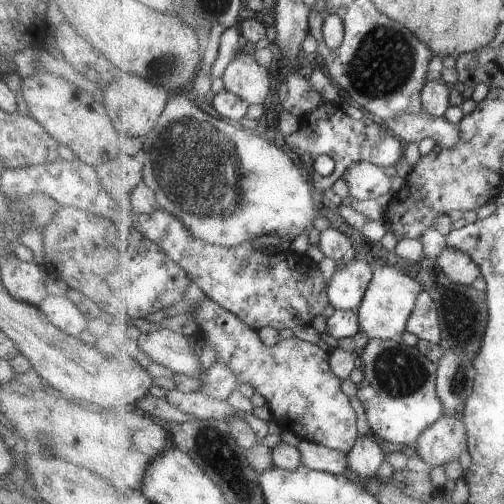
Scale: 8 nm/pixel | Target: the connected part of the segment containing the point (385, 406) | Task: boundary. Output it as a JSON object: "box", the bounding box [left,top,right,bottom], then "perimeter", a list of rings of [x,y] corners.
{"box":[357,339,447,448],"perimeter":[[[372,339],[368,348],[359,357],[360,368],[365,378],[358,386],[357,396],[365,407],[370,427],[384,440],[403,444],[404,448],[408,446],[416,448],[422,434],[438,422],[447,411],[438,392],[439,364],[425,355],[419,347],[397,340]]]}

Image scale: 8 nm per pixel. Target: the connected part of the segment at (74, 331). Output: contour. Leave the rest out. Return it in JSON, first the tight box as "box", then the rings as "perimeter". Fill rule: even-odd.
{"box":[37,295,89,337],"perimeter":[[[46,295],[37,307],[47,321],[63,333],[73,337],[85,336],[89,320],[66,296]]]}

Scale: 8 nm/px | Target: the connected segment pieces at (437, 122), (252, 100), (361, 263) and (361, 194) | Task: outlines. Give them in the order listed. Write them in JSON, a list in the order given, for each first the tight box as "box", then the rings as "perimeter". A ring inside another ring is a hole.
[{"box":[385,110,462,148],"perimeter":[[[424,110],[420,113],[404,113],[401,117],[385,121],[388,130],[400,137],[406,144],[419,143],[432,137],[441,148],[452,148],[462,138],[460,124],[454,124],[446,118],[431,115]]]},{"box":[224,47,272,104],"perimeter":[[[242,47],[229,62],[224,80],[228,89],[250,104],[264,104],[272,92],[270,70],[256,60],[255,49]]]},{"box":[329,258,373,312],"perimeter":[[[355,258],[345,267],[338,267],[329,282],[332,304],[336,309],[359,312],[373,278],[372,264],[364,258]]]},{"box":[343,161,394,202],"perimeter":[[[370,161],[357,162],[348,169],[343,178],[348,182],[350,194],[364,201],[375,198],[385,202],[390,198],[394,186],[391,176],[381,166]]]}]

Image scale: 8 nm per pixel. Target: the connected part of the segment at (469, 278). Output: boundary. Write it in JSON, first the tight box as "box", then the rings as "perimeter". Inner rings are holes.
{"box":[439,249,483,284],"perimeter":[[[444,249],[439,256],[439,265],[442,270],[454,281],[460,284],[474,284],[483,270],[469,255],[462,251]]]}

